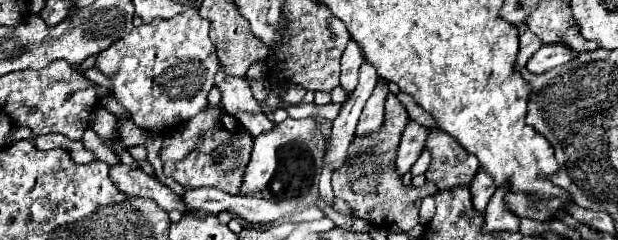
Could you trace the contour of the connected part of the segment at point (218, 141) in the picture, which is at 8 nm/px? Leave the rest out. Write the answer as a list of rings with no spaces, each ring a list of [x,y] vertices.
[[[225,128],[207,132],[205,140],[183,160],[167,162],[163,166],[163,174],[169,174],[181,185],[215,186],[217,190],[237,194],[237,186],[241,186],[241,170],[245,170],[245,166],[249,162],[251,148],[253,148],[253,138],[247,132],[231,134]]]

